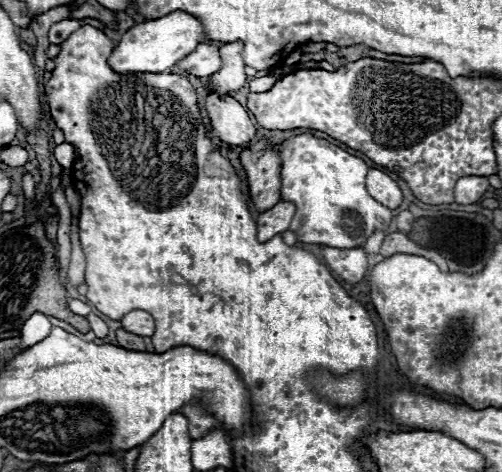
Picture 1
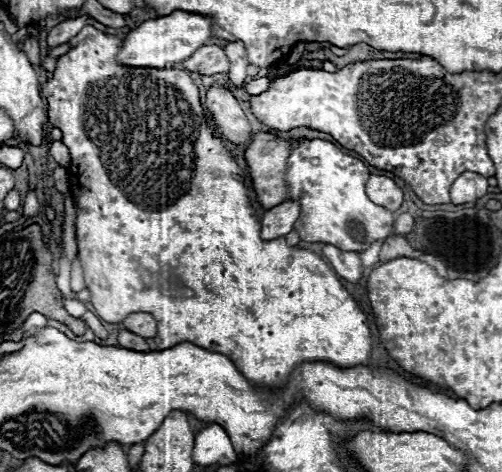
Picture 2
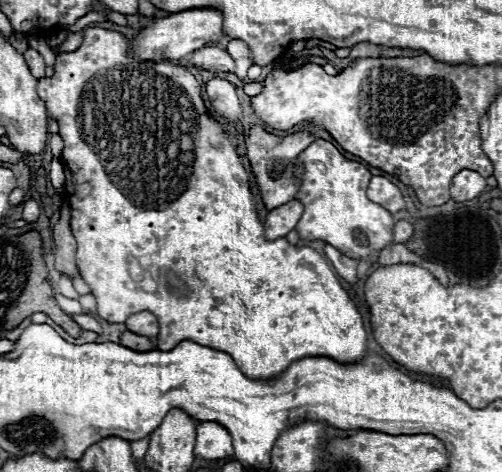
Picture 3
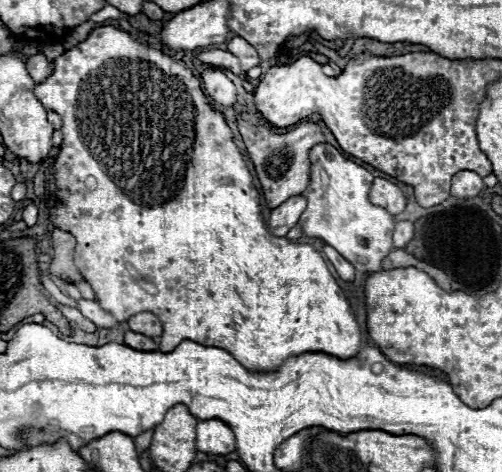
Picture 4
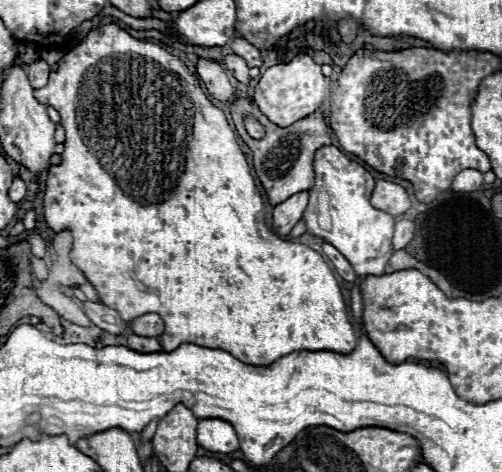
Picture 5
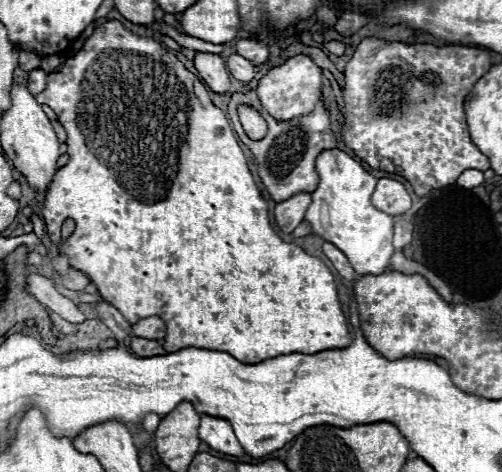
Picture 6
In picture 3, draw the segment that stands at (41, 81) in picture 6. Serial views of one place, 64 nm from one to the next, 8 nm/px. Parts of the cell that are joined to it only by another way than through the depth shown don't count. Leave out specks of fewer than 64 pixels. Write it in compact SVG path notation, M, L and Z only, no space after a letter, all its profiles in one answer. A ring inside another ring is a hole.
M28 48L24 52L24 58L26 58L26 64L32 72L34 78L44 78L46 76L46 64L44 64L44 58L34 50L34 48Z

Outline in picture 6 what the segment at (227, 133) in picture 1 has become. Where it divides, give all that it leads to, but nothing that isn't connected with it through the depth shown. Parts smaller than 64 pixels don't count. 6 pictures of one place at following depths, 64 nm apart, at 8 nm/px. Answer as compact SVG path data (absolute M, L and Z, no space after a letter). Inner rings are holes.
M196 52L194 66L196 66L198 74L204 78L204 82L210 86L210 90L224 94L230 88L228 68L226 68L226 62L222 56L208 54L208 52Z

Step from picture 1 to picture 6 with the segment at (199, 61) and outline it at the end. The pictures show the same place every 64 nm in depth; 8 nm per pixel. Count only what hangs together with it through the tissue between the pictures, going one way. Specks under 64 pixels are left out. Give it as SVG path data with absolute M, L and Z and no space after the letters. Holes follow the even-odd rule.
M232 54L226 64L228 64L232 76L238 78L238 80L242 80L242 82L250 82L254 78L254 74L256 74L254 64L248 58L240 56L240 54Z

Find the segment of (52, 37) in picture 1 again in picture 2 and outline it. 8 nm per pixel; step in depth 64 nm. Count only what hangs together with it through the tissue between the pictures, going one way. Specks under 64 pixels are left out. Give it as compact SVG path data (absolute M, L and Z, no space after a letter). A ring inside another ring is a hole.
M80 16L80 18L76 18L76 20L60 22L58 26L54 26L54 28L50 30L50 34L48 34L48 38L46 38L48 46L50 46L50 48L56 48L56 46L68 42L70 38L74 38L74 36L86 26L88 20L90 20L90 16Z

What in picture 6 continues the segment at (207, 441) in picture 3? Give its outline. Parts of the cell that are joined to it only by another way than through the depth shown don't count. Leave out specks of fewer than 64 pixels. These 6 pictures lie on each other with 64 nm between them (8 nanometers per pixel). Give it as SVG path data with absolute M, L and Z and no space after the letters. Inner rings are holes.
M202 416L200 422L200 440L206 442L210 448L232 454L232 456L242 456L244 448L240 446L232 424L224 418L214 418L214 416Z

